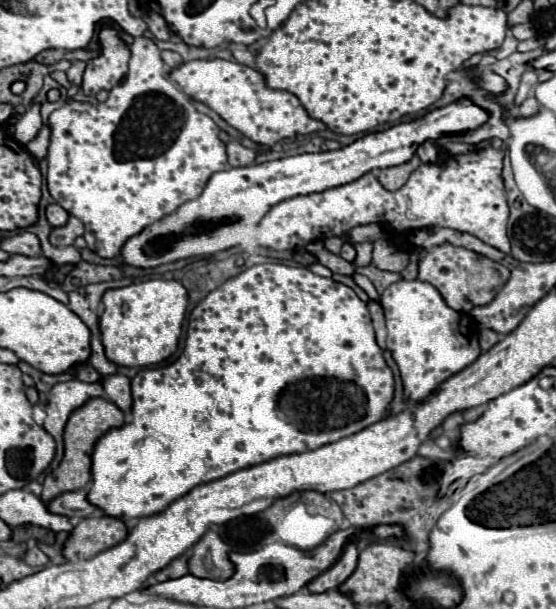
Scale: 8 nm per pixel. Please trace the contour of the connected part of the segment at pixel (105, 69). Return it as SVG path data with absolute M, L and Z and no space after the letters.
M103 26L99 32L101 40L101 56L87 62L85 74L83 74L83 92L95 96L99 90L111 90L117 86L125 72L129 62L129 48L119 40L117 30Z

